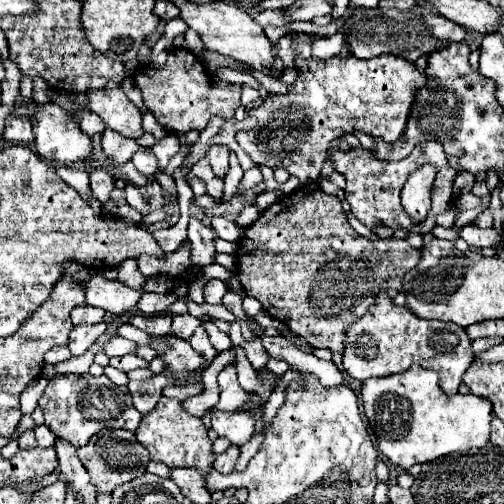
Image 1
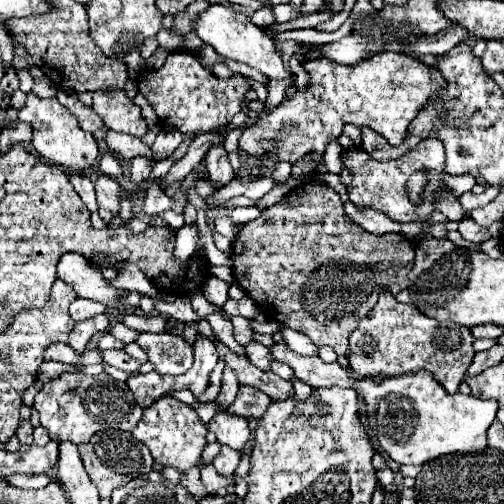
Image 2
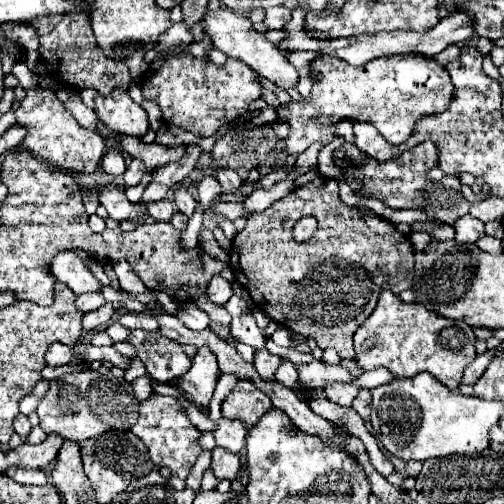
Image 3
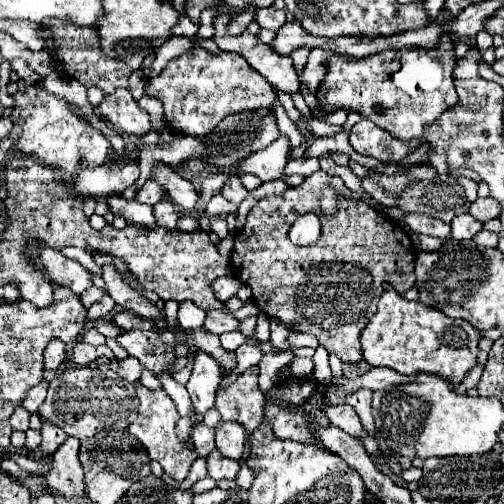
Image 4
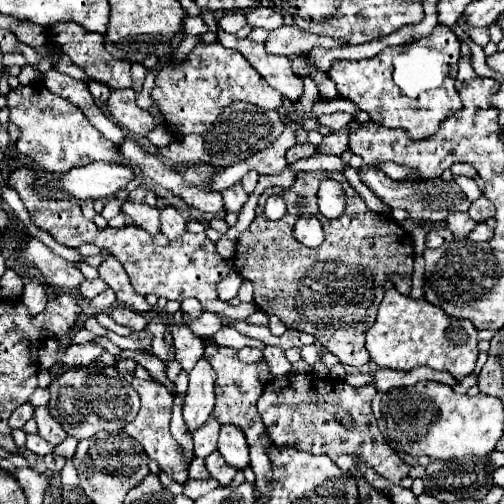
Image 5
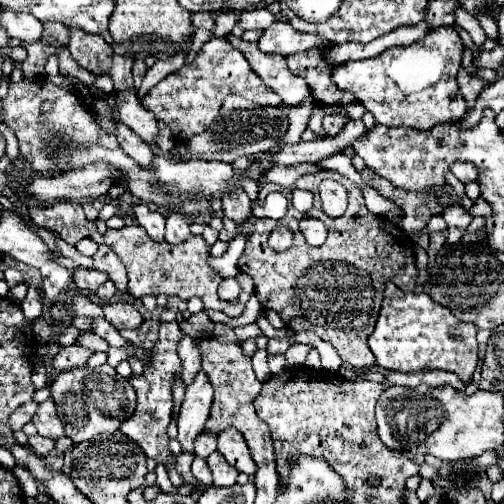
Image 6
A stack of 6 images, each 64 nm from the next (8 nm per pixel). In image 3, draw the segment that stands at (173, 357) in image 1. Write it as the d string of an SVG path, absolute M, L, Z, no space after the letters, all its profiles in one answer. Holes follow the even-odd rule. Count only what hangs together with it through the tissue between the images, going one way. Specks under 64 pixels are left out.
M134 330L128 342L136 346L138 358L146 364L148 374L152 374L158 382L174 380L192 366L192 358L184 352L182 344L162 336L160 332Z

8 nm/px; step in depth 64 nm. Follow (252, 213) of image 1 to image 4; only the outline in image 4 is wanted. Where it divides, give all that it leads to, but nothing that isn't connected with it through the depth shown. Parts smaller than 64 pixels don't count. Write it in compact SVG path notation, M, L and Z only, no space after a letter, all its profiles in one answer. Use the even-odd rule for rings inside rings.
M220 194L212 196L212 200L206 206L206 214L212 214L212 216L218 216L218 214L236 214L236 212L238 212L238 208L234 204L228 204Z

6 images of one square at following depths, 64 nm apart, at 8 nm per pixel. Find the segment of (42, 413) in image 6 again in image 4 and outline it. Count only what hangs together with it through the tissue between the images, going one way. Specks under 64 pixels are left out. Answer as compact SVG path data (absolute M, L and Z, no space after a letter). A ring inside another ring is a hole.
M42 420L42 428L40 430L42 430L42 444L40 444L40 448L35 450L26 449L26 456L32 458L32 460L42 460L42 458L52 456L58 450L58 446L68 438L58 426L48 424L46 420Z

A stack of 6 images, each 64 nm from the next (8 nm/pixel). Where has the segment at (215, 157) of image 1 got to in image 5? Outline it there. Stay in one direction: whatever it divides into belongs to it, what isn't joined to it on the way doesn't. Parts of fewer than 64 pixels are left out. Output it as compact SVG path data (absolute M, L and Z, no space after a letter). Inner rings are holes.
M236 182L232 188L222 190L222 196L224 196L226 210L236 212L236 214L242 210L242 206L244 206L244 204L246 204L246 200L248 200L248 194L244 192L244 188L242 188L242 184L240 184L240 182Z

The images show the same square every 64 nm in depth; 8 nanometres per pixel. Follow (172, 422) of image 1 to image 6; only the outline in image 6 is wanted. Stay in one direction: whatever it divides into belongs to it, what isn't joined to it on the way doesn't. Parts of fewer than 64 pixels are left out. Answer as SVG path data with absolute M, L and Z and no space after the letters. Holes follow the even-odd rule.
M160 310L160 338L156 342L156 350L152 352L152 364L144 366L144 374L142 376L132 376L130 384L134 386L136 394L138 394L138 406L136 412L120 426L120 430L124 432L124 436L128 436L130 440L138 442L144 450L144 454L152 460L156 460L158 464L164 464L168 468L168 474L172 478L172 482L176 486L182 484L182 476L178 474L178 470L174 468L174 464L170 464L172 460L172 452L168 448L168 424L172 418L172 410L174 410L174 400L172 400L172 380L176 376L176 372L182 370L182 362L176 354L176 346L180 342L180 338L184 336L184 332L180 330L178 322L176 322L176 312L174 310Z

